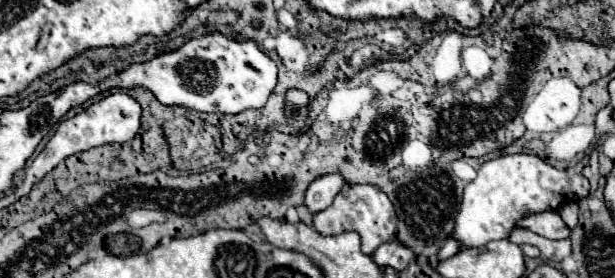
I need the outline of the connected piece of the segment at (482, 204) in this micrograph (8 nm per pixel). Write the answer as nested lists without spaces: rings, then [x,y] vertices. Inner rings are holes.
[[[517,153],[501,155],[483,163],[477,177],[467,183],[461,207],[455,215],[451,237],[459,241],[461,249],[483,247],[493,239],[507,239],[527,213],[543,213],[559,209],[563,201],[579,201],[589,195],[589,181],[573,171],[559,171],[535,155]]]

